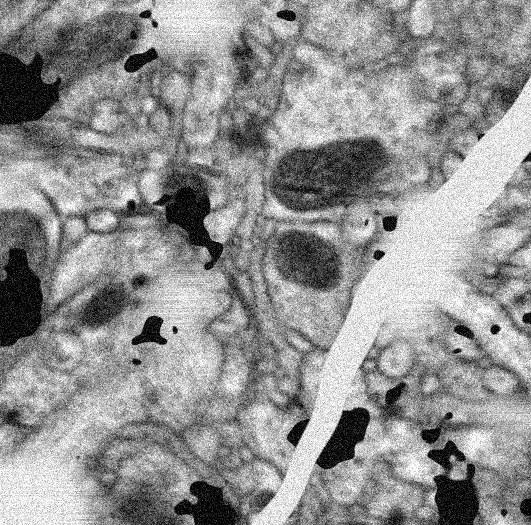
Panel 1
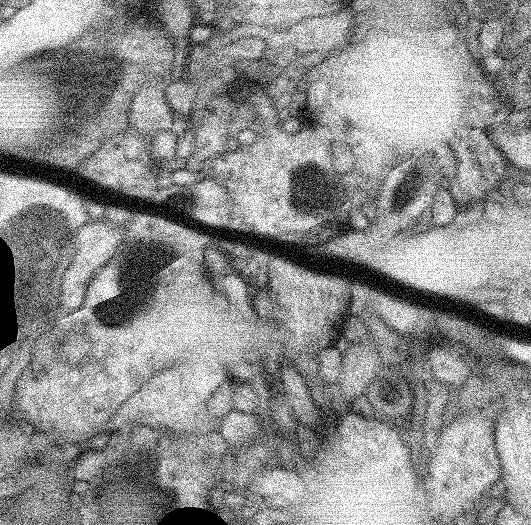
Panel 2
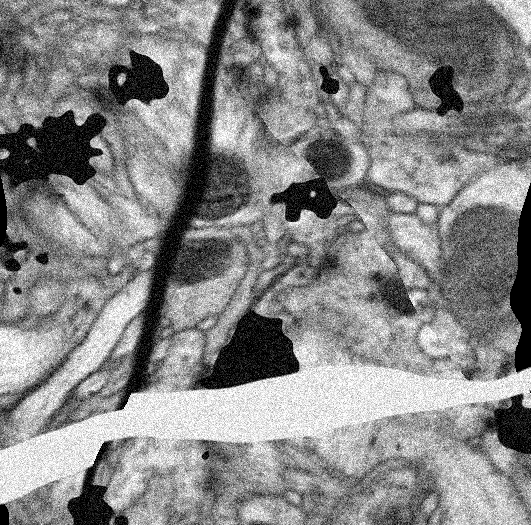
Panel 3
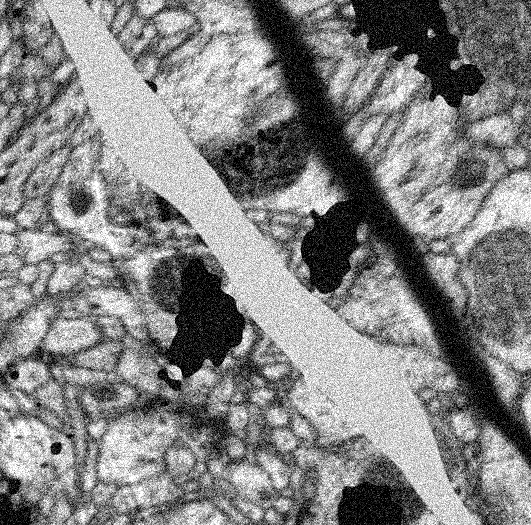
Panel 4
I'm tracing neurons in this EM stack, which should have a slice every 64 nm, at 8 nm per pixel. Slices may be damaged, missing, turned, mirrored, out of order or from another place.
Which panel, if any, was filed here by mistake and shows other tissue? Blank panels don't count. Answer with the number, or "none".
none

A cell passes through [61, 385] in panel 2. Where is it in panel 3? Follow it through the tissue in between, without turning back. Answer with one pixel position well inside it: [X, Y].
[371, 293]

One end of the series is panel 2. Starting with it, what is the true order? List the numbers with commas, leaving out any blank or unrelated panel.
2, 4, 3, 1

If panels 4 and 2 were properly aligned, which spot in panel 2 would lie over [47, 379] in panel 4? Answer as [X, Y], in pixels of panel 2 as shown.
[437, 373]

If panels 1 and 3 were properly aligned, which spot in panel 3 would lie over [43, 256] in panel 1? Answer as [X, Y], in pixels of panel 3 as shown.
[452, 238]

